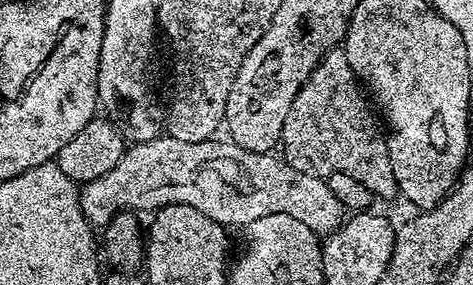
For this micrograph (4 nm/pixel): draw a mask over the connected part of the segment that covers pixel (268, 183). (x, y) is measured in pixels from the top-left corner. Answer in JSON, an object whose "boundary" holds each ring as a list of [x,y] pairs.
{"boundary":[[[158,136],[146,142],[132,143],[119,160],[119,164],[111,168],[111,172],[80,187],[83,216],[90,226],[104,228],[116,214],[122,212],[156,212],[164,206],[187,204],[191,208],[199,208],[203,216],[226,228],[247,228],[255,220],[263,220],[263,216],[282,214],[291,216],[291,220],[299,220],[299,224],[307,224],[307,228],[311,228],[311,232],[318,236],[334,234],[345,221],[347,212],[343,204],[339,204],[339,199],[332,194],[326,179],[307,176],[307,172],[295,172],[295,168],[291,168],[291,164],[286,162],[284,157],[277,155],[276,158],[276,153],[260,154],[236,146],[231,140],[217,141],[192,142]]]}

